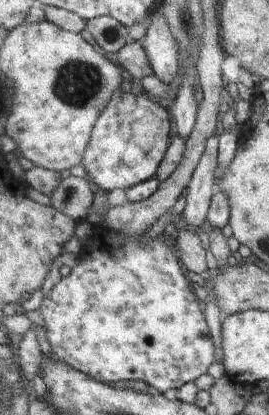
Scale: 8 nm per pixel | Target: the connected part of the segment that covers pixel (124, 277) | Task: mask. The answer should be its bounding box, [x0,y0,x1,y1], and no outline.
[40,225,217,393]

